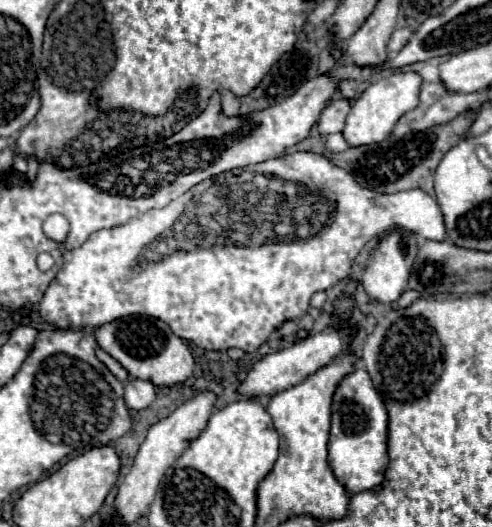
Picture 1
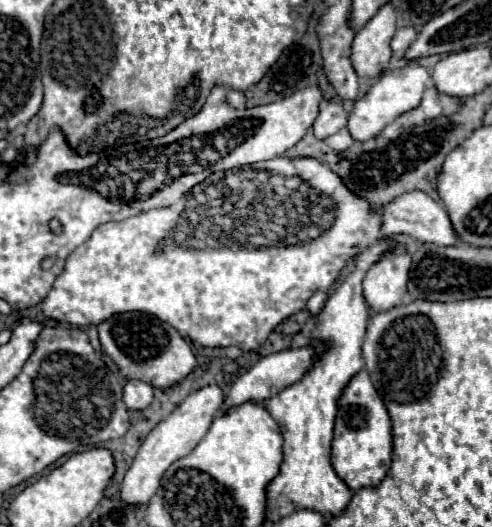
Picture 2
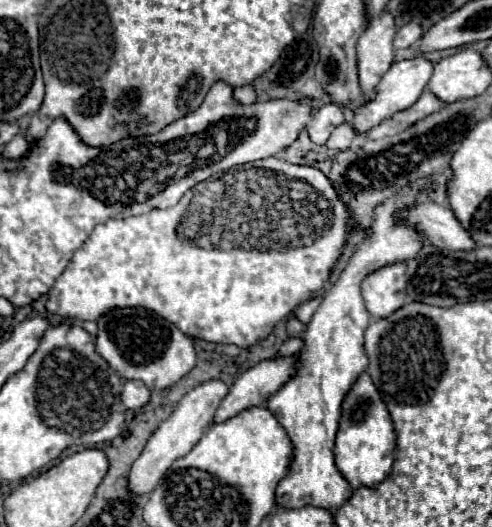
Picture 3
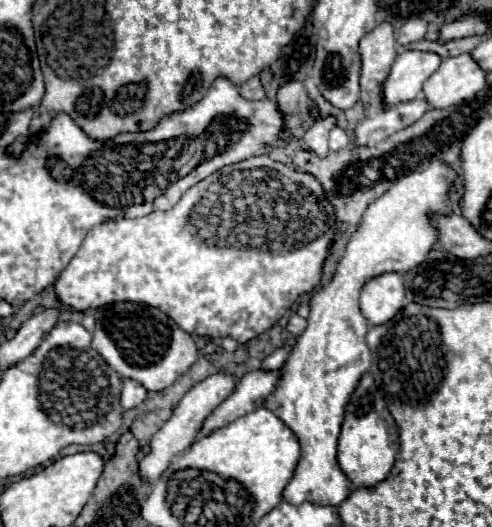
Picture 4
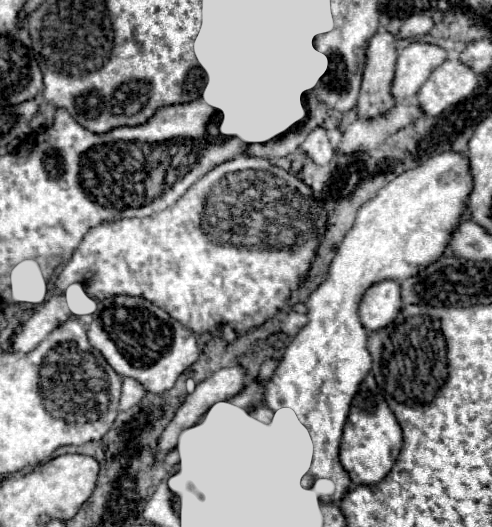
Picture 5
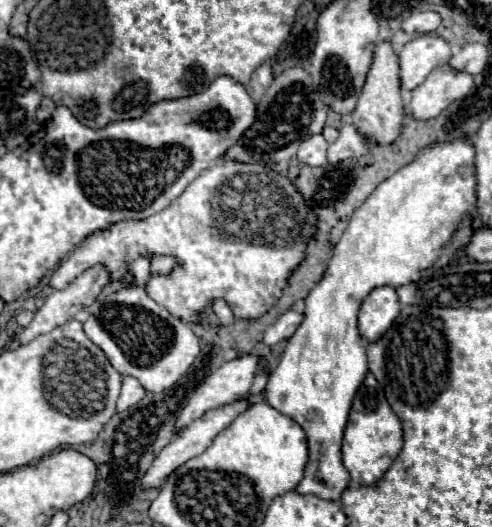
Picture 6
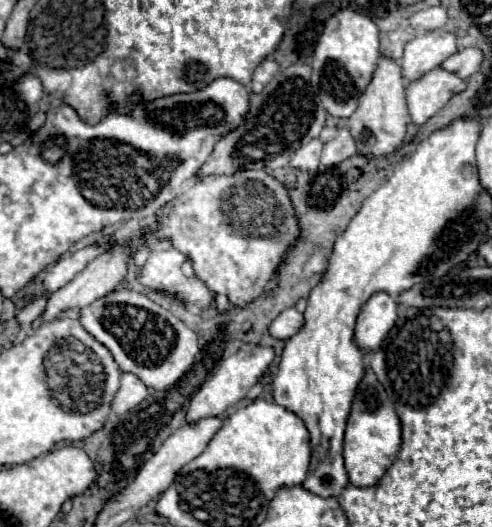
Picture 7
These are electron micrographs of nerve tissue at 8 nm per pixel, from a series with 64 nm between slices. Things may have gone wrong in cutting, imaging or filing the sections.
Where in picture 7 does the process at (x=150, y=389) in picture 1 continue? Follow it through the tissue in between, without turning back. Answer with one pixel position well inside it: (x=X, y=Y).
(x=133, y=393)

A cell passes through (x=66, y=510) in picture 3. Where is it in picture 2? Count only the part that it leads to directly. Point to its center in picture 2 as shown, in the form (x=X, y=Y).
(x=46, y=510)

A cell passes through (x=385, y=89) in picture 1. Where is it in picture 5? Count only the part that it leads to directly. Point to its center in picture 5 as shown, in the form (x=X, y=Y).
(x=414, y=65)

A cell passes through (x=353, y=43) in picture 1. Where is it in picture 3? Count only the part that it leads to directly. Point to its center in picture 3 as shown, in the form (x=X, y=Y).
(x=376, y=48)

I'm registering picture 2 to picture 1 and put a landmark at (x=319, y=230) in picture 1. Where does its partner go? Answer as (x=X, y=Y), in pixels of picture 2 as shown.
(x=319, y=230)

